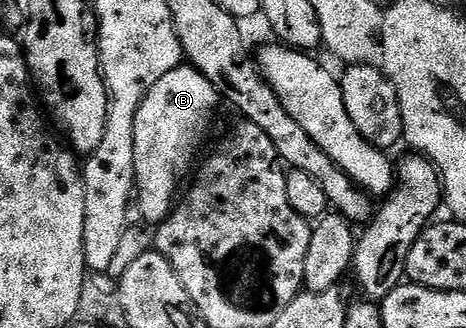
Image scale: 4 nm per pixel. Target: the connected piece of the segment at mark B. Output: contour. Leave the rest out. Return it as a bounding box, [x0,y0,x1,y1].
[134,64,221,224]

